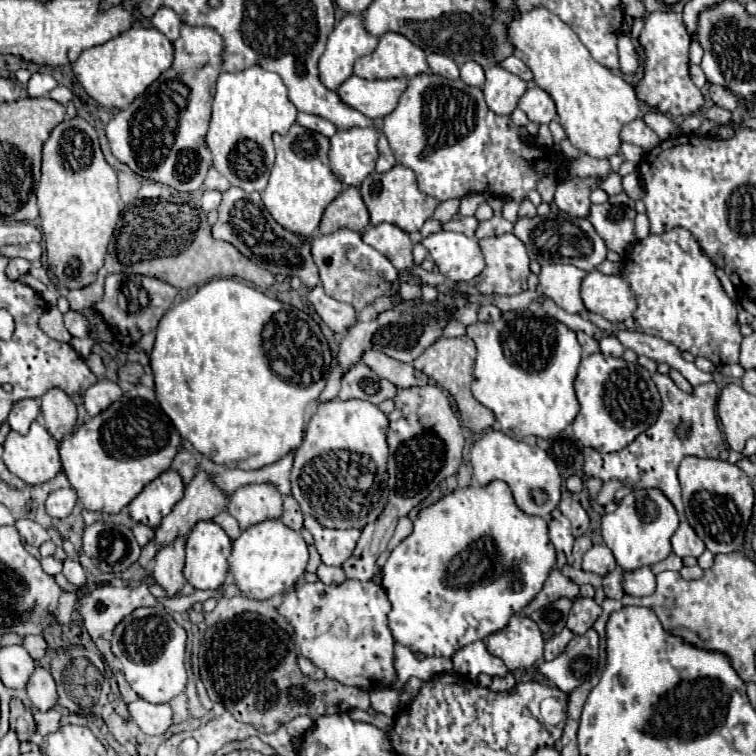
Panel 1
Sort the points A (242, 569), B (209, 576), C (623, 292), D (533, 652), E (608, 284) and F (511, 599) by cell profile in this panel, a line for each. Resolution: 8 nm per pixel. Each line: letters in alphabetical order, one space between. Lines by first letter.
A
B
C E
D
F

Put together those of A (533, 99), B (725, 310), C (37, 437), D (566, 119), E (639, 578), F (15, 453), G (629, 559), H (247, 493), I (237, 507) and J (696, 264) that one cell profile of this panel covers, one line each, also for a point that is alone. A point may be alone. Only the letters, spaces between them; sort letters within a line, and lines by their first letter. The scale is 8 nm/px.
A
B J
C F
D
E
G
H I

